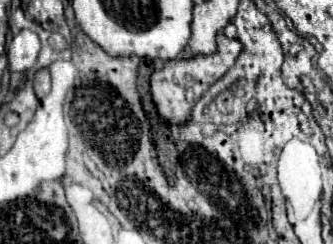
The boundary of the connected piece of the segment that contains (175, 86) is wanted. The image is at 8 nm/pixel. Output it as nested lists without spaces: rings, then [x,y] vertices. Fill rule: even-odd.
[[[217,34],[217,52],[209,56],[169,60],[163,64],[163,68],[155,70],[151,74],[151,94],[153,94],[153,102],[157,106],[159,116],[165,118],[169,124],[183,124],[189,118],[195,102],[203,96],[203,92],[213,82],[217,82],[235,64],[241,50],[243,46],[239,40],[231,40],[225,34]]]

